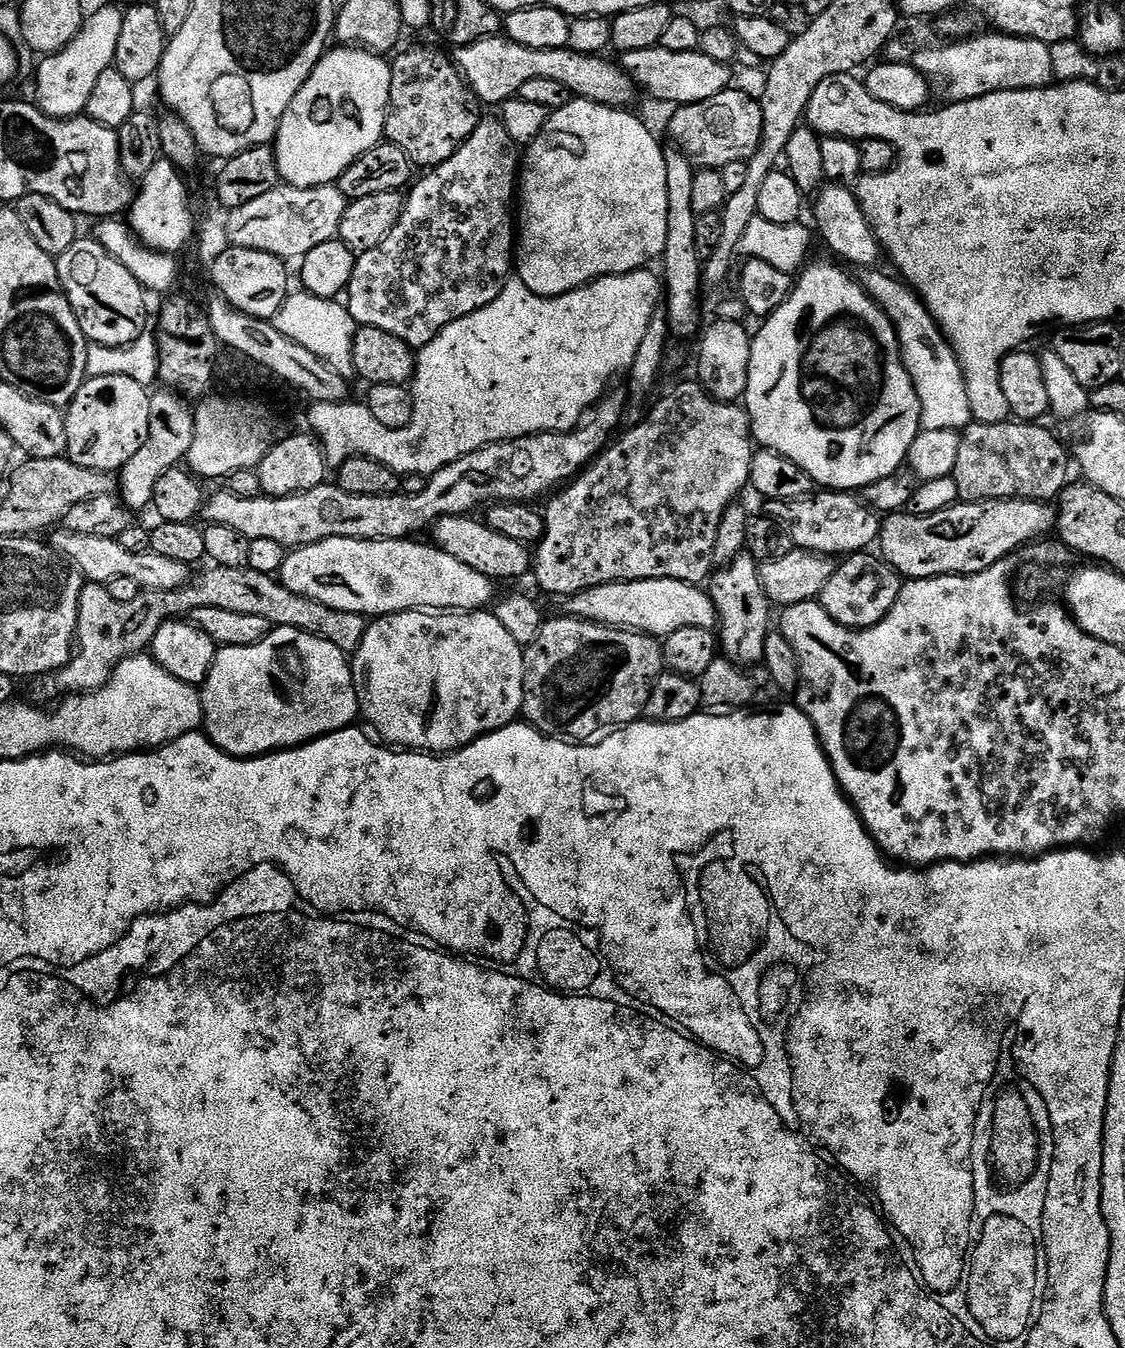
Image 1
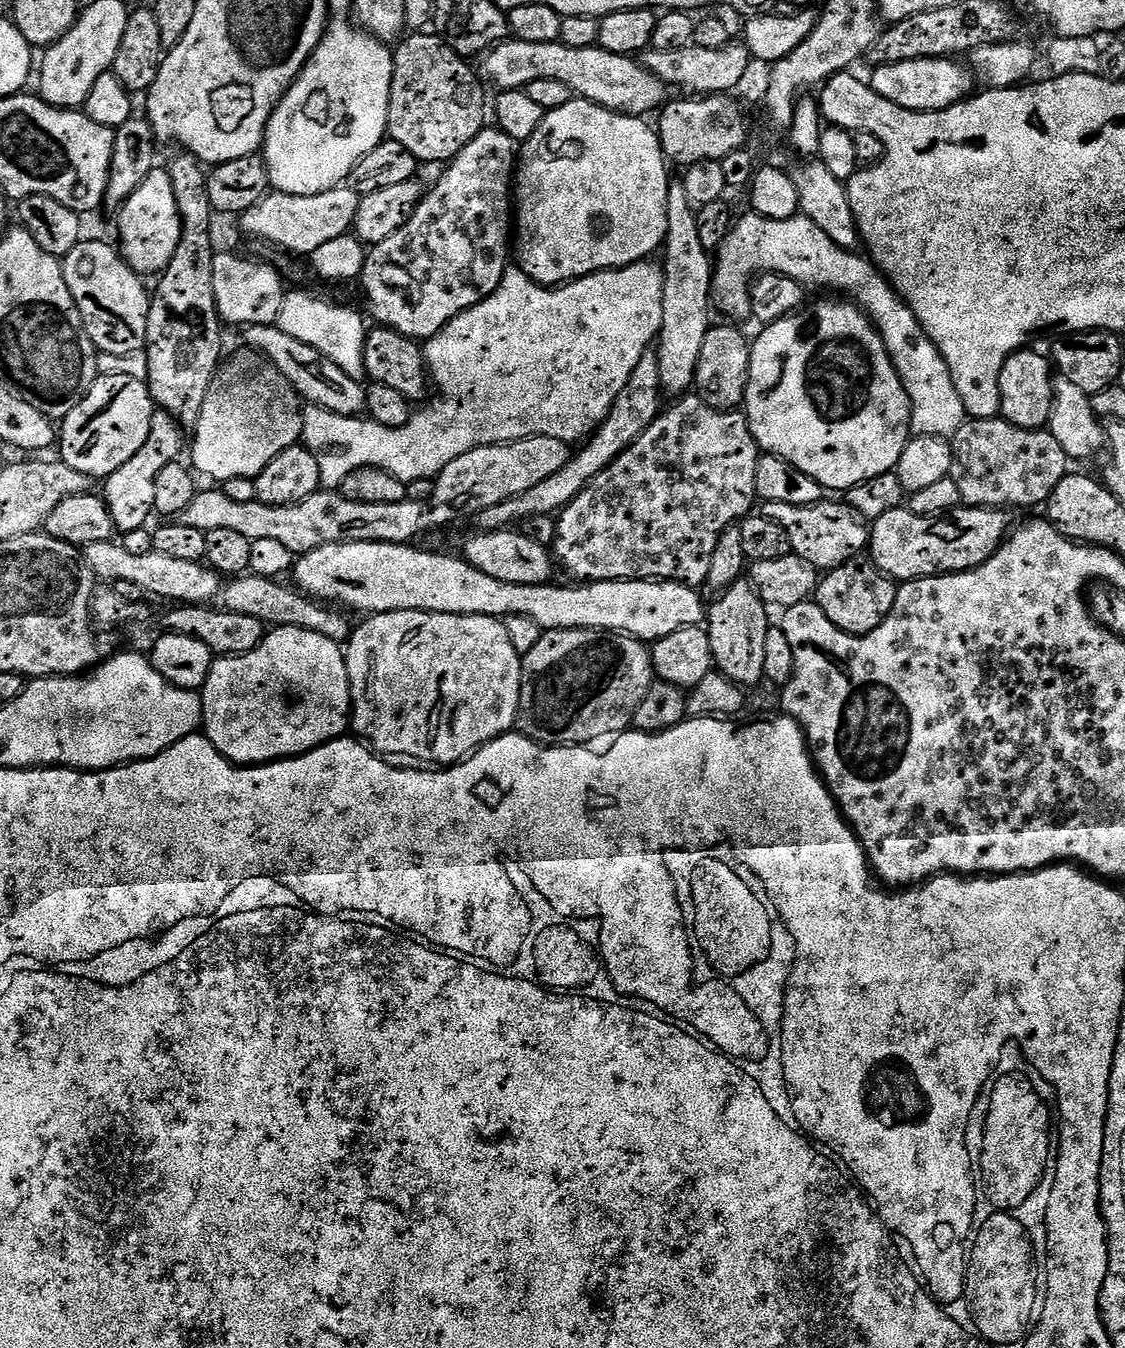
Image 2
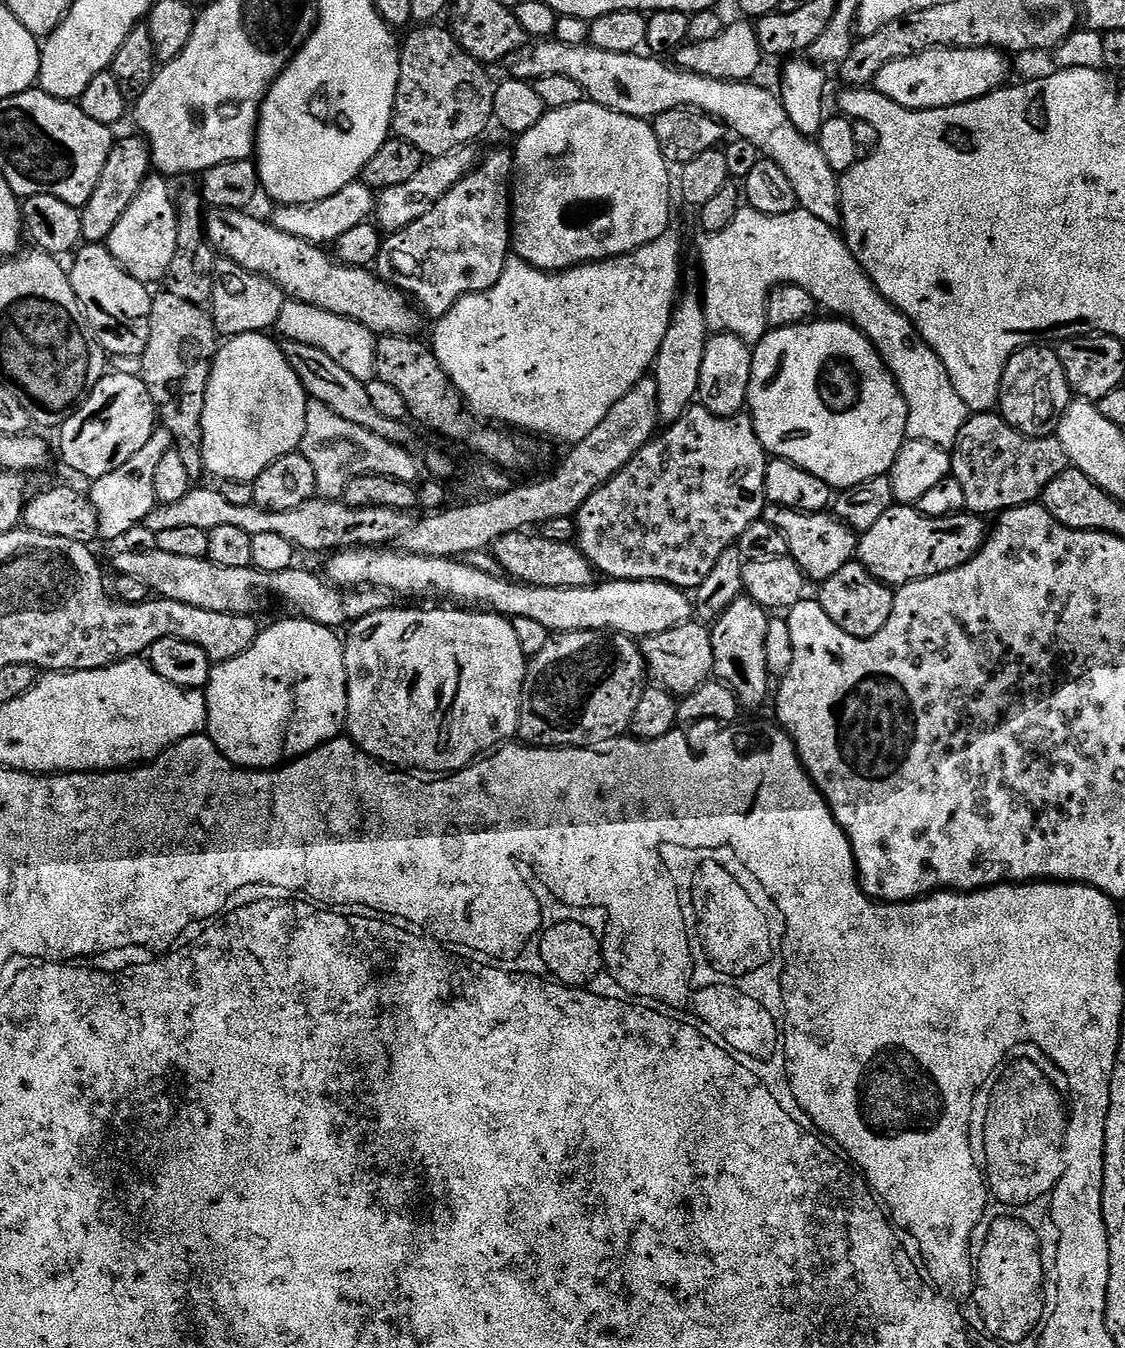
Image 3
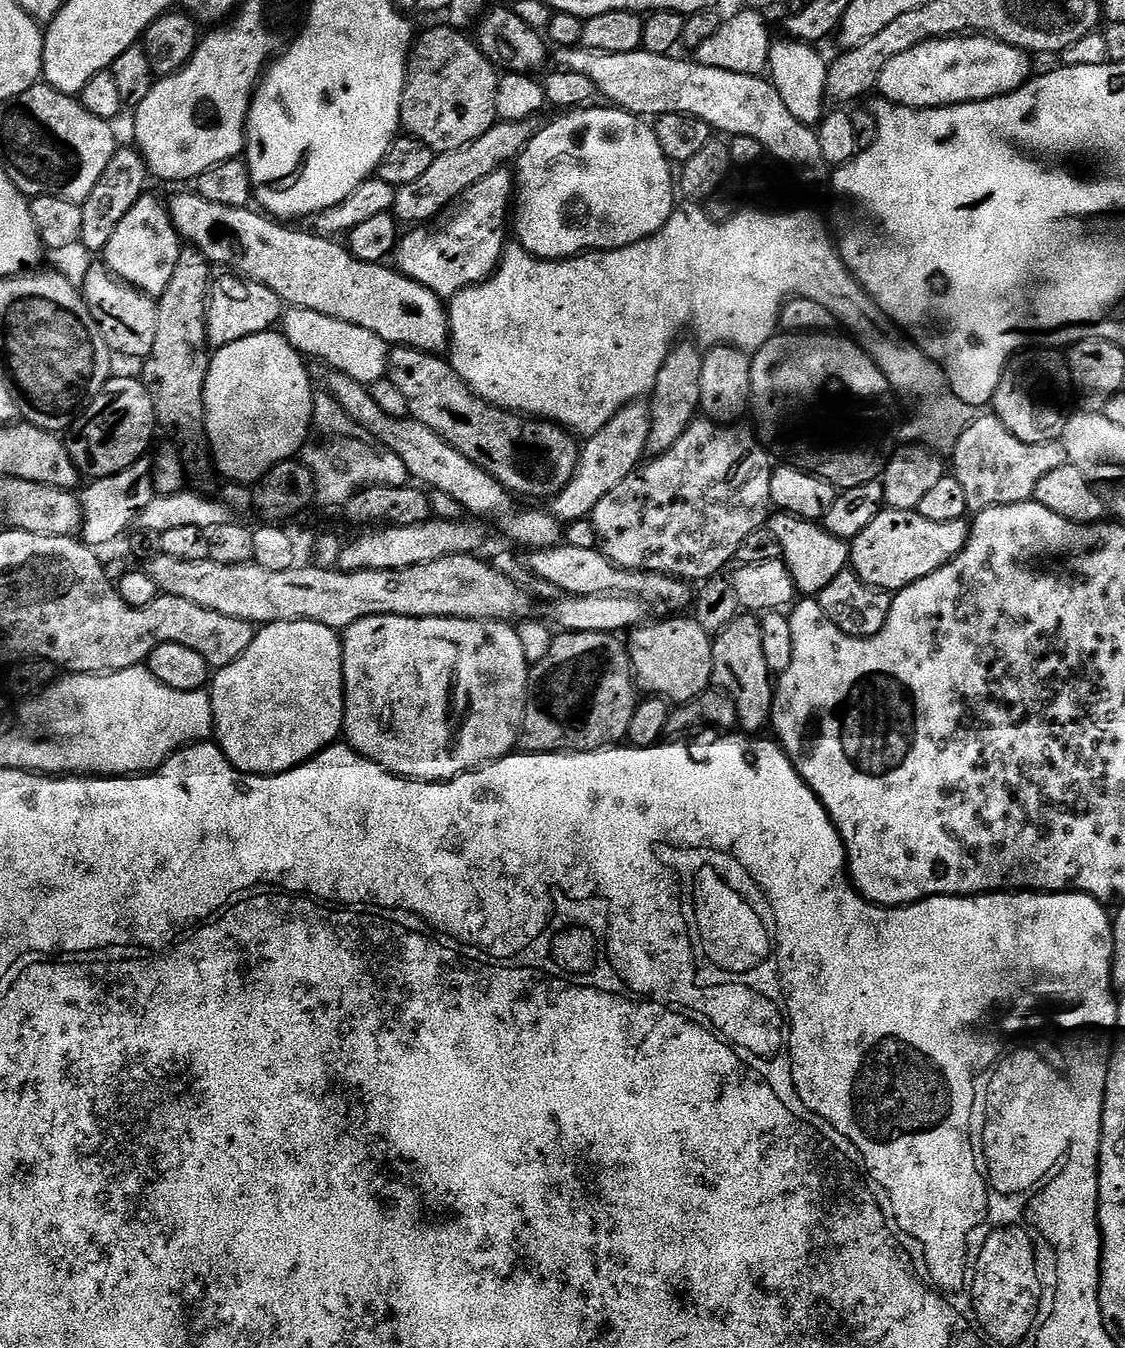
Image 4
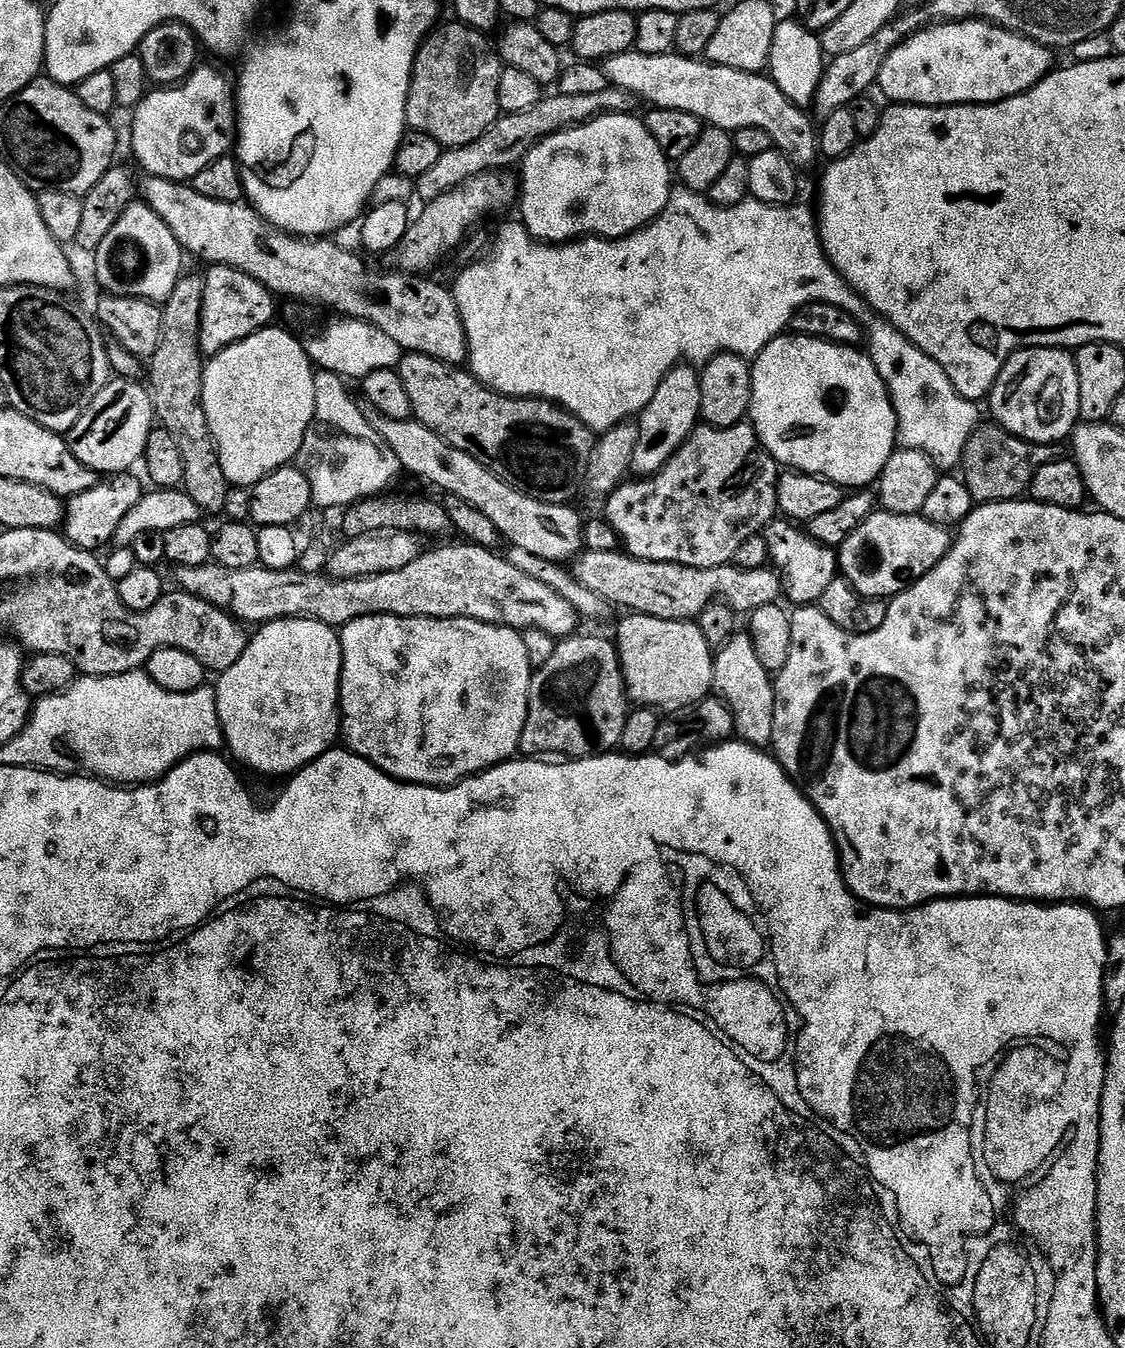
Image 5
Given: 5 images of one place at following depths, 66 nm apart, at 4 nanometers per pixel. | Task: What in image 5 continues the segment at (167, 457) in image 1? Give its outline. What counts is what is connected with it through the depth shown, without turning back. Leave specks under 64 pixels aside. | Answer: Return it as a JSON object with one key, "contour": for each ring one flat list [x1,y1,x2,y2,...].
{"contour":[[136,474,113,475,109,484,97,482,90,490,71,497,64,510,64,539,71,542,75,548,81,548,83,552,96,554,101,551,99,548,107,549,115,541,122,518,126,518,126,514,130,514,130,510,134,510,134,506,138,506,138,502,144,497,145,485,142,480,140,485,139,478,132,475]]}

